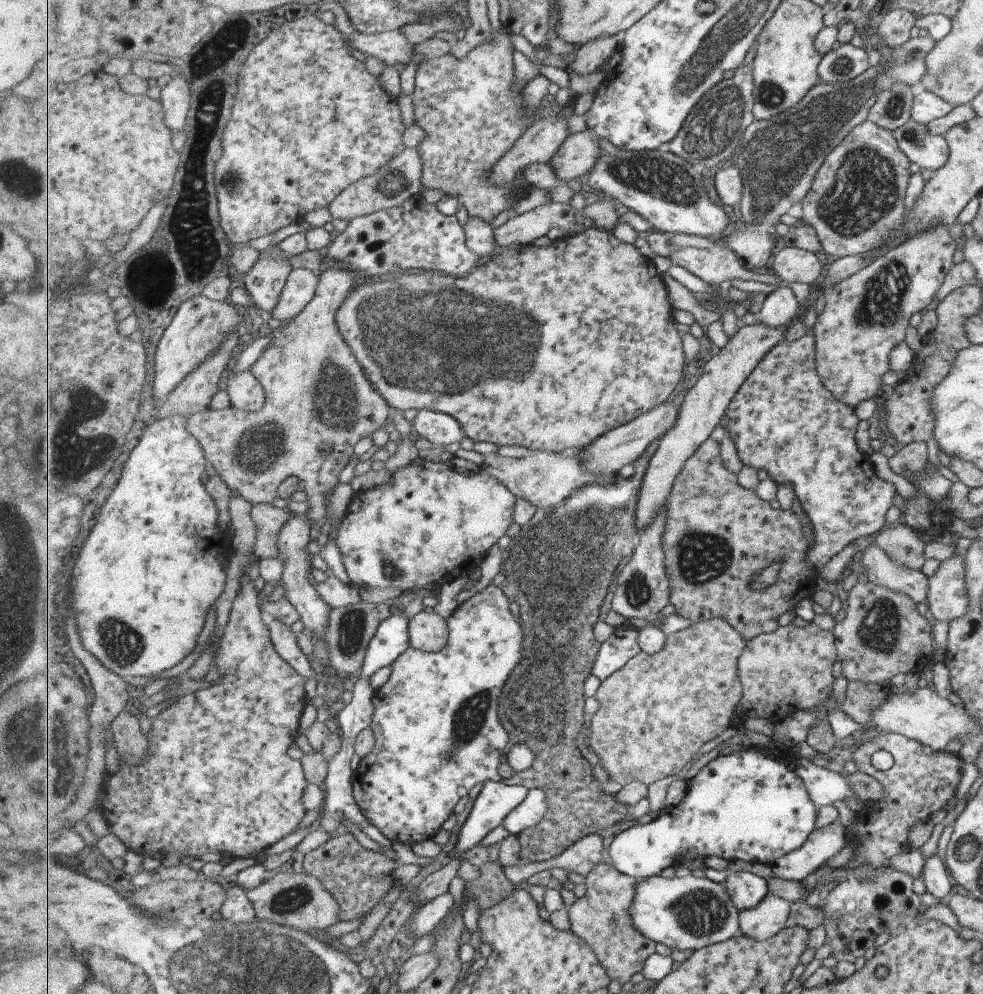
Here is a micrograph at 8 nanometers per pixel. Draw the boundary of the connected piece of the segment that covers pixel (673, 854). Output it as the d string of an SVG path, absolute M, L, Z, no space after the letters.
M792 746L790 749L794 756L777 748L739 747L732 754L714 759L689 781L687 798L682 804L663 811L650 824L638 824L620 833L611 844L609 860L624 874L638 880L662 875L666 868L710 856L774 866L778 859L806 842L816 822L816 805L806 792L806 785L797 770L801 758Z

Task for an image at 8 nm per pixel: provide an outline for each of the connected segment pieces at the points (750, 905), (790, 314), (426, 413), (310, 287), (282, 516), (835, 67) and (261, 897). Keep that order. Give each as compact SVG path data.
M730 872L725 884L741 911L756 908L771 892L769 882L752 872Z
M782 283L768 295L760 315L768 326L781 327L792 324L801 308L796 292L787 283Z
M424 409L419 412L415 421L415 429L437 446L444 447L450 444L468 444L465 428L456 417L449 414Z
M294 269L281 294L278 306L272 312L273 322L280 320L288 322L298 318L317 295L320 281L321 276L312 269Z
M268 503L253 507L252 517L258 530L256 551L259 559L279 556L279 534L289 516L290 513Z
M840 43L822 57L817 73L820 83L840 84L856 79L864 70L868 70L866 50L854 48L851 43Z
M283 867L276 872L273 879L262 883L258 888L249 890L249 897L257 910L258 918L301 931L321 930L323 932L332 924L342 921L339 914L341 906L336 897L317 876L306 871L298 873Z

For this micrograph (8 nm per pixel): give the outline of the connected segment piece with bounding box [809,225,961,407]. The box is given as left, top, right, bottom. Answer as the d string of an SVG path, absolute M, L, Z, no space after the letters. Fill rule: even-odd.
M939 225L904 240L901 245L890 249L824 294L824 311L809 333L815 336L817 368L821 380L843 403L851 407L872 405L872 398L882 384L882 375L890 370L890 351L905 340L910 316L915 312L926 311L926 306L936 298L947 270L960 256L961 245L952 240L948 231L948 227Z

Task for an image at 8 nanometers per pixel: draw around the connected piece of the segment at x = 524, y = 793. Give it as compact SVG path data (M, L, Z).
M489 781L484 784L484 788L479 794L469 818L461 828L459 840L453 852L454 859L448 857L447 861L452 862L460 859L462 854L466 854L466 852L474 850L476 846L482 845L485 838L500 825L504 825L505 820L512 816L519 806L527 800L530 791L523 785L512 786L505 783L505 781Z

